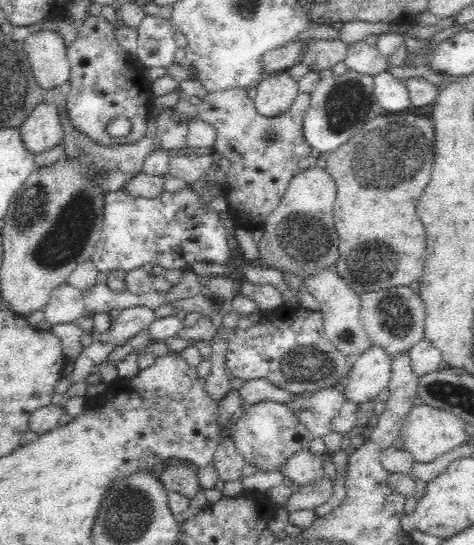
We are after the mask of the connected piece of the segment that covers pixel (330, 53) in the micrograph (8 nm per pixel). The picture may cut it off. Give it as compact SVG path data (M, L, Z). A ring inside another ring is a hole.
M340 39L310 41L300 62L308 65L310 72L320 72L344 61L348 45Z

